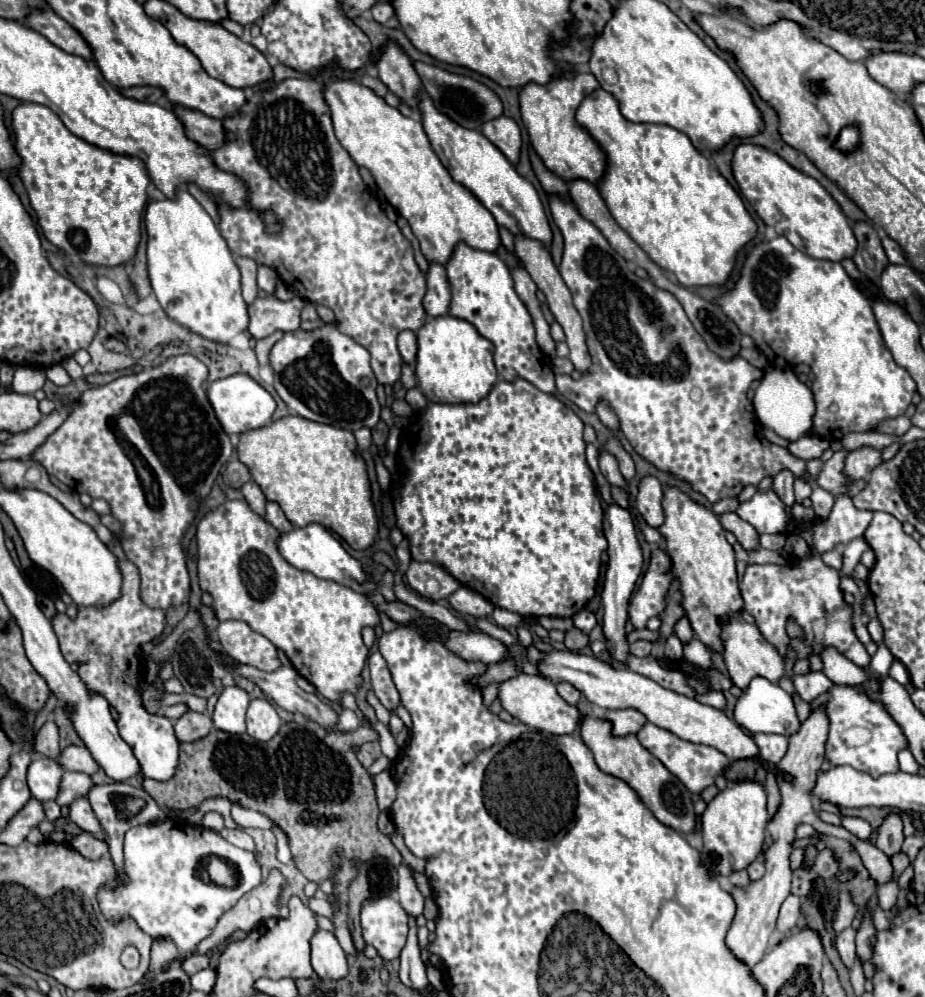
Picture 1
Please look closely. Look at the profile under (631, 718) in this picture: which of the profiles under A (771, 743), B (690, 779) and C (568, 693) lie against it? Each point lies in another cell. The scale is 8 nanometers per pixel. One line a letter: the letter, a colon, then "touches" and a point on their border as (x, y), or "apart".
A: apart
B: touches (640, 728)
C: apart

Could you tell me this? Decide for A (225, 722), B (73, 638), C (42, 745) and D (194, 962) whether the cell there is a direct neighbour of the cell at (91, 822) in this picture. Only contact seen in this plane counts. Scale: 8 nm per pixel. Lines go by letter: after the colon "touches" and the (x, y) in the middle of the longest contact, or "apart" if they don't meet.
A: apart
B: apart
C: apart
D: apart

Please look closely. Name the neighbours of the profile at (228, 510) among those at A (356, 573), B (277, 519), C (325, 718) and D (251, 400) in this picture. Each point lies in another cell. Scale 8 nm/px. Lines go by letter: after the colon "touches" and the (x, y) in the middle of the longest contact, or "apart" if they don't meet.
A: touches (323, 578)
B: touches (271, 524)
C: touches (321, 697)
D: apart

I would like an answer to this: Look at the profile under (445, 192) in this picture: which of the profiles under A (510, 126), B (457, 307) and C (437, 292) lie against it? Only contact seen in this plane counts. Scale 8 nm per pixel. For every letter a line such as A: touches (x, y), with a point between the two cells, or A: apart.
A: apart
B: touches (471, 248)
C: touches (437, 264)

